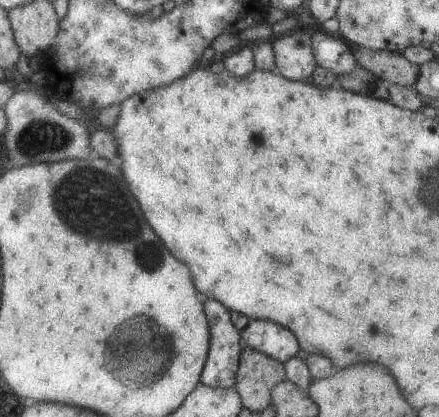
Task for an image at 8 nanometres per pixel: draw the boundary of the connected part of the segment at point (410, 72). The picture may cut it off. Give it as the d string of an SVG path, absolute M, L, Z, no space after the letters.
M351 46L351 50L359 66L372 72L377 78L387 80L389 84L413 88L417 82L420 66L407 60L402 53L355 46Z

